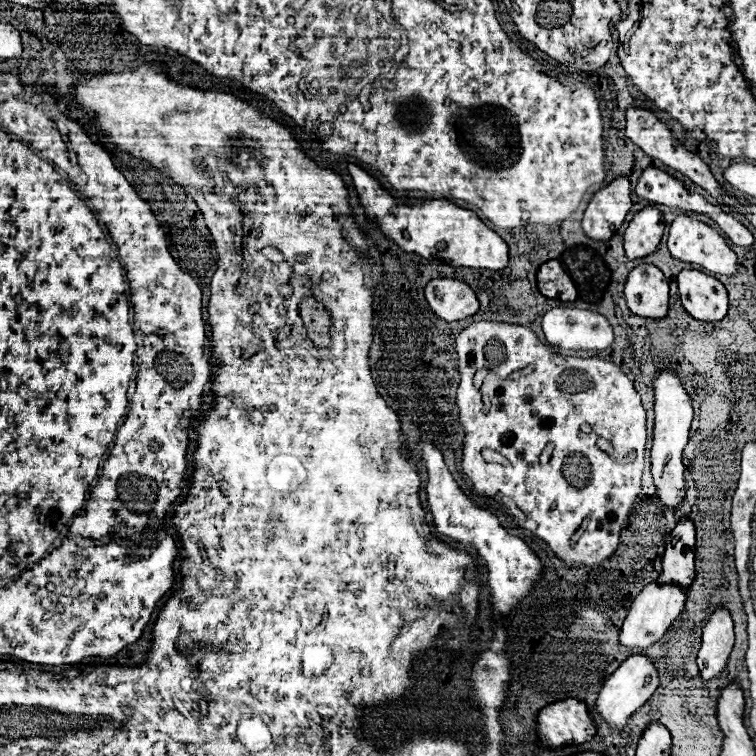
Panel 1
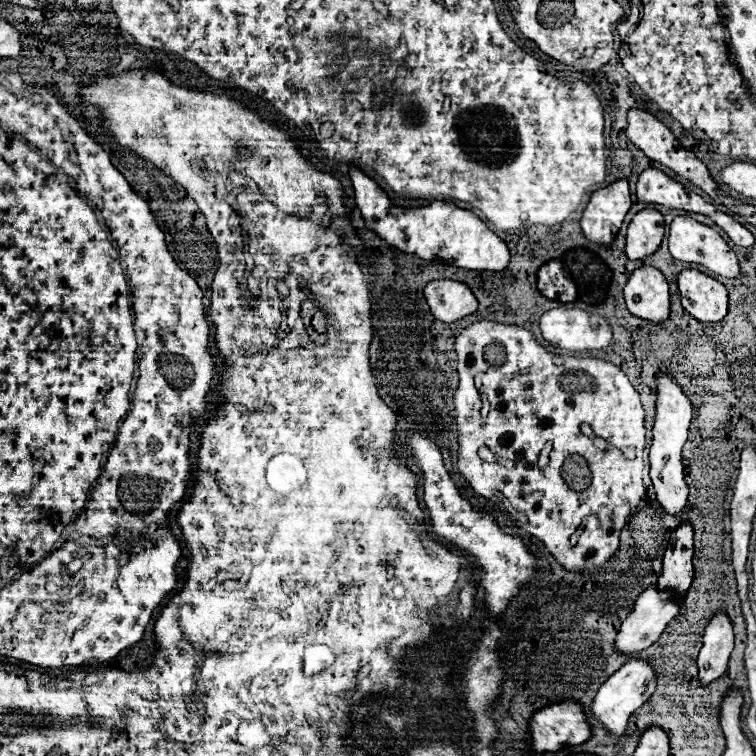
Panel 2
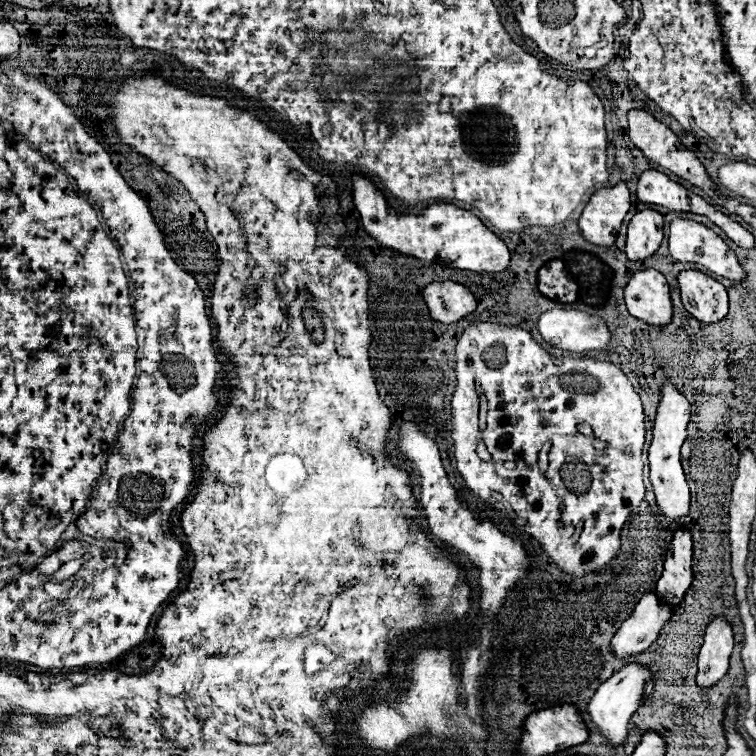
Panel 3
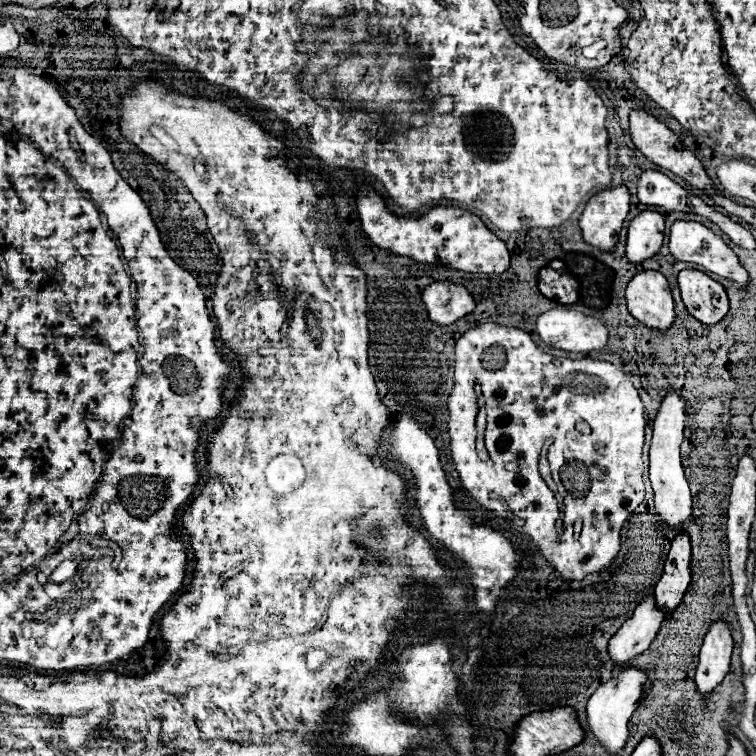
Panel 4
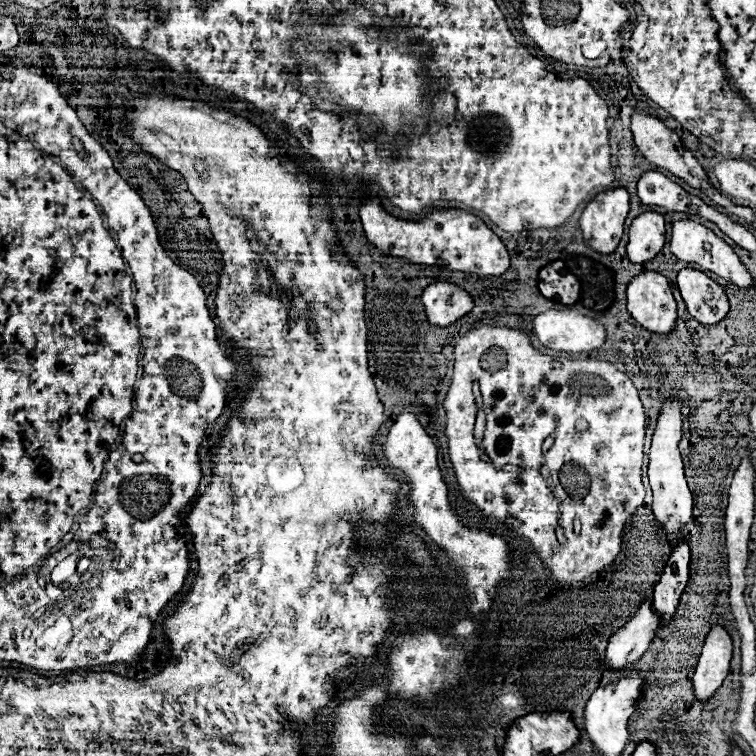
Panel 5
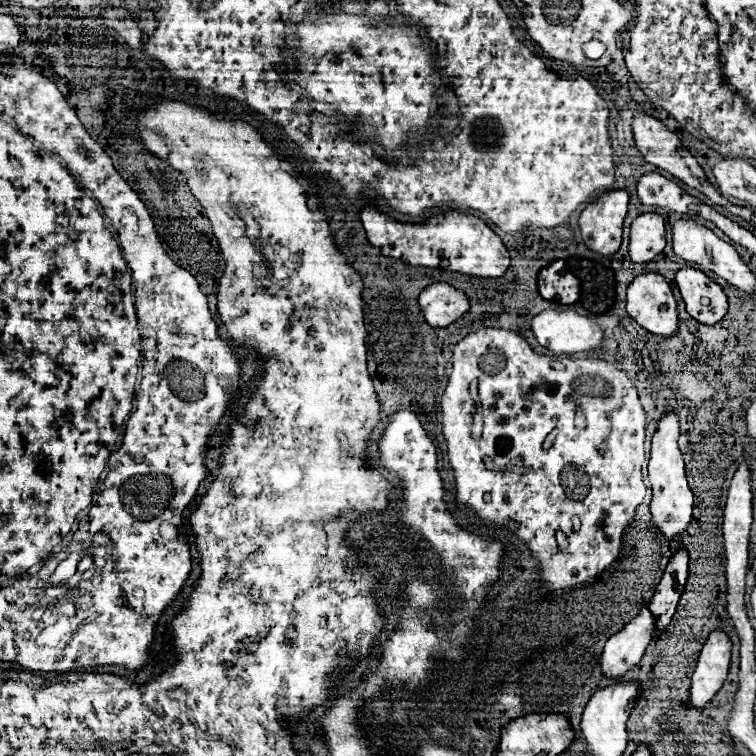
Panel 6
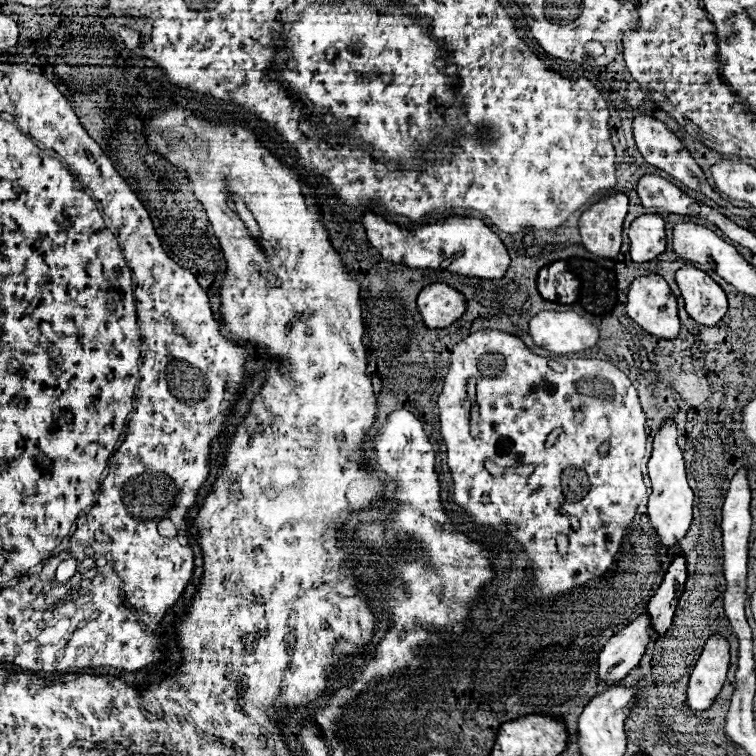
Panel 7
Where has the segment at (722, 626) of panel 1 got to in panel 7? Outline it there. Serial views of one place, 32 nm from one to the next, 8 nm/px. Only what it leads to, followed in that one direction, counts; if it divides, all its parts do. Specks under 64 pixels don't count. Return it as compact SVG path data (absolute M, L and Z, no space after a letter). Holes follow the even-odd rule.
M714 634L706 642L690 674L690 682L686 690L686 704L690 712L702 714L712 706L714 698L718 696L726 680L728 662L730 662L730 646L722 636Z

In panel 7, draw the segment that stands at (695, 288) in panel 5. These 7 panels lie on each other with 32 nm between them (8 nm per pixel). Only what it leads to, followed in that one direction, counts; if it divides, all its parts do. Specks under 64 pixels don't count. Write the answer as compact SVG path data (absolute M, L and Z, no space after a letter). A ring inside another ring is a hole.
M682 266L676 270L676 284L686 300L686 312L704 326L716 326L728 310L724 290L702 270Z

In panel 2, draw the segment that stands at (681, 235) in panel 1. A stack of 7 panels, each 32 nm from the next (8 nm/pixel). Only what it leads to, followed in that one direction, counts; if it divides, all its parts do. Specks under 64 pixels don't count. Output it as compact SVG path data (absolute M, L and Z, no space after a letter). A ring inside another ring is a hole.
M676 216L674 222L670 224L668 246L670 246L670 254L676 260L680 260L680 262L696 262L696 264L702 264L708 270L712 270L716 274L722 274L726 278L740 276L740 266L738 266L736 254L728 248L728 244L724 242L724 238L716 230L712 230L710 226L704 226L704 224L696 222L696 220Z

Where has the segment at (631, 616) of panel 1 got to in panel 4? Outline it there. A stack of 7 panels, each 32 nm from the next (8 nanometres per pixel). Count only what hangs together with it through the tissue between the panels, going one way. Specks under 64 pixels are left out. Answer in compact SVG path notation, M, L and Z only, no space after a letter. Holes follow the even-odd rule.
M644 598L634 610L634 616L626 620L622 628L618 628L618 632L610 638L610 660L618 666L628 666L644 650L648 650L664 620L666 616L656 608L654 598Z

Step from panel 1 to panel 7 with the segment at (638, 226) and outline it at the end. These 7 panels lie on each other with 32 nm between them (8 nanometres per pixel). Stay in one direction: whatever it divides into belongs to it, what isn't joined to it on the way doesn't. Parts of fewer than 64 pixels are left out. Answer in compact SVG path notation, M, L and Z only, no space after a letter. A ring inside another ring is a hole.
M644 214L630 226L630 256L636 262L650 262L666 250L664 220L656 214Z

